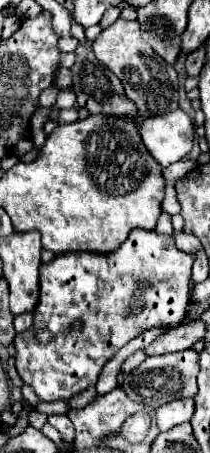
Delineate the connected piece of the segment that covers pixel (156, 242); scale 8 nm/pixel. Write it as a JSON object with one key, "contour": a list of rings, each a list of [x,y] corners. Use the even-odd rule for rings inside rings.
{"contour":[[[132,232],[124,242],[124,248],[116,250],[116,256],[56,256],[52,262],[40,268],[40,304],[36,306],[34,324],[26,332],[16,334],[16,370],[24,384],[32,386],[42,402],[70,400],[74,394],[94,386],[102,366],[116,354],[126,342],[150,328],[176,328],[182,324],[188,310],[190,268],[194,254],[176,248],[174,238],[168,234]],[[74,322],[82,322],[80,330],[74,330]],[[40,330],[48,330],[54,338],[42,344],[36,336]]]}

